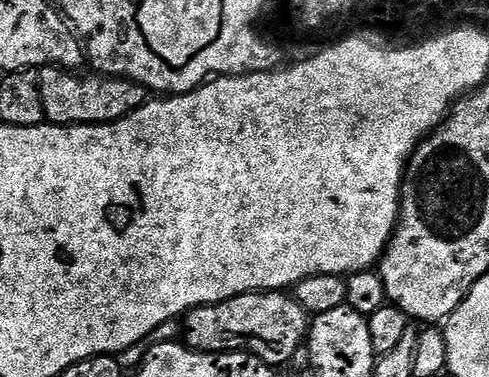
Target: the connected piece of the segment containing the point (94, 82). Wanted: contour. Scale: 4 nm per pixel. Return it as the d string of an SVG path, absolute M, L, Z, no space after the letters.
M45 66L39 69L38 72L38 90L42 90L42 110L44 111L44 118L50 124L109 124L115 120L120 120L126 114L130 114L134 110L138 110L141 106L148 103L150 93L147 88L142 87L138 82L133 80L125 80L123 76L105 76L103 74L91 74L92 76L80 76L84 74L77 74L75 71L58 68L55 66Z

